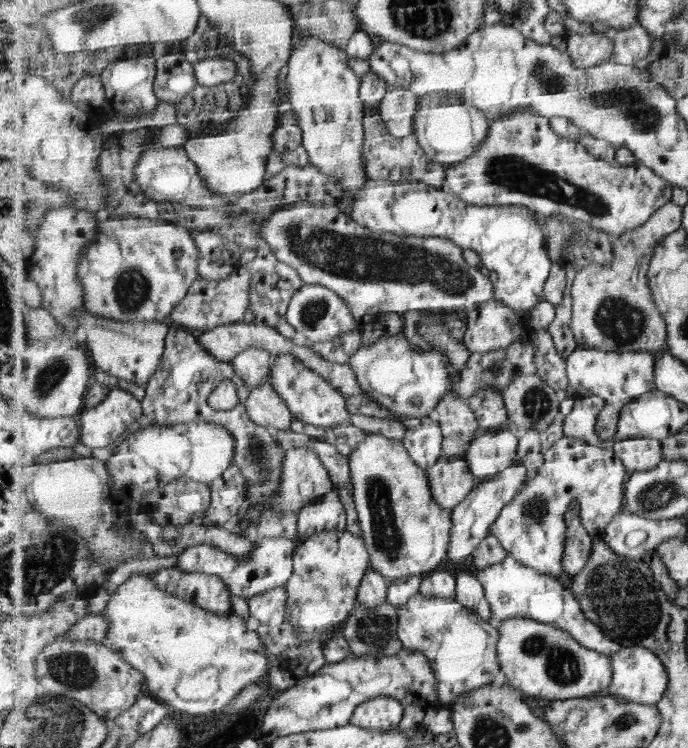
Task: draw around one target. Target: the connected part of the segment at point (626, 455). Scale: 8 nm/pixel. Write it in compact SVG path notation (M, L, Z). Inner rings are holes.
M653 437L622 440L614 444L614 452L624 461L629 472L654 469L664 460L662 441Z

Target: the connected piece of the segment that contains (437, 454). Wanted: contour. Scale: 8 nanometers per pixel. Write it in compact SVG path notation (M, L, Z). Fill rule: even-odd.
M435 415L407 418L403 422L407 426L403 444L411 450L409 454L417 460L417 464L427 470L444 460L442 426Z

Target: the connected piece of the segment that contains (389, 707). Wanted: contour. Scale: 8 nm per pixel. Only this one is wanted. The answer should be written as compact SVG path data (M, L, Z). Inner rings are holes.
M393 697L367 700L354 711L351 724L360 728L395 730L405 714L405 704Z

